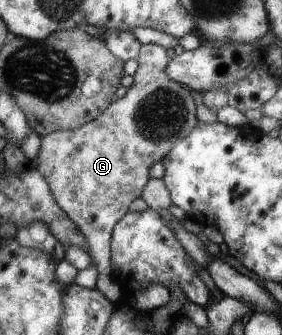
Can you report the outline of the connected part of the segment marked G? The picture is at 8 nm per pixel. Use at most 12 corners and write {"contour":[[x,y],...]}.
{"contour":[[142,44],[125,96],[42,137],[49,182],[124,297],[111,240],[152,166],[198,126],[195,100]]}

